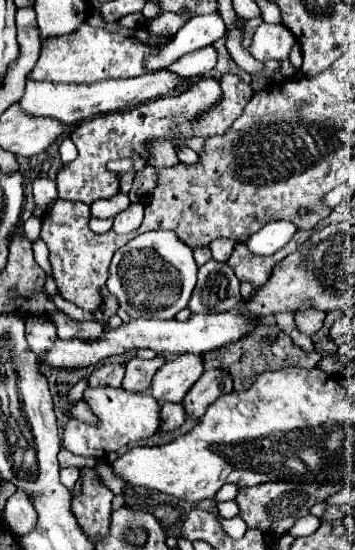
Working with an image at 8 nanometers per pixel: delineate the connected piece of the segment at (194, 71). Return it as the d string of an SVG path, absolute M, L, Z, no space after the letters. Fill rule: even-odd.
M209 44L191 54L185 54L175 64L171 64L169 70L177 72L183 78L195 78L195 76L203 76L209 70L213 70L215 64L217 64L217 48Z

